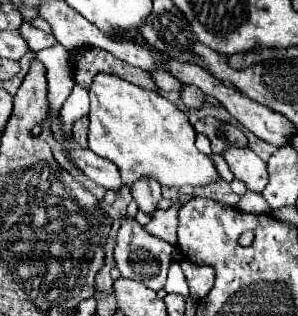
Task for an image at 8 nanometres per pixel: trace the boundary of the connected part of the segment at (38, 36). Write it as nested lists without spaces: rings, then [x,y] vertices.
[[[28,20],[22,22],[20,34],[24,36],[24,40],[28,40],[28,46],[32,52],[40,52],[42,48],[48,48],[48,46],[52,46],[52,42],[56,42],[56,38],[52,34],[46,34],[46,32],[34,28]]]

